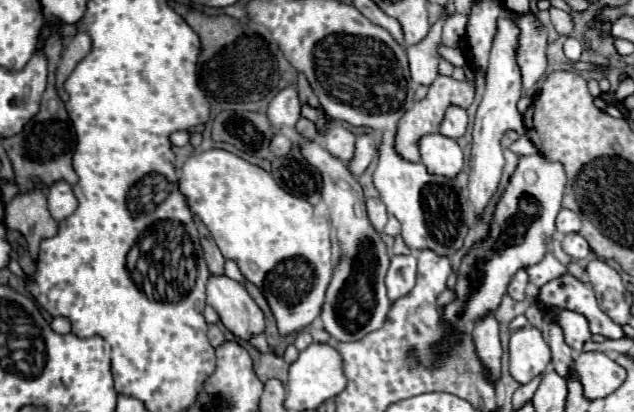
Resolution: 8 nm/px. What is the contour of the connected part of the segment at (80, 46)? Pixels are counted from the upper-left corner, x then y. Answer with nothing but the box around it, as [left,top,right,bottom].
[57,31,91,101]

